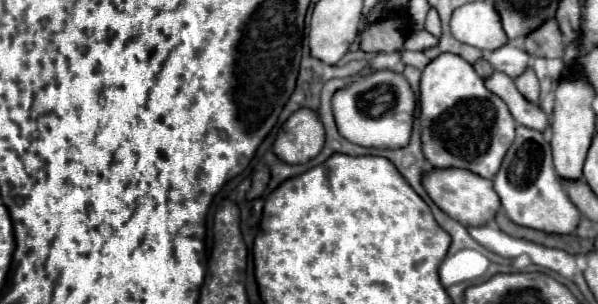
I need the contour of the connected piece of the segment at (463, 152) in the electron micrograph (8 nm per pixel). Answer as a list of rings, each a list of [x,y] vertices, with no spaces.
[[[440,55],[422,71],[420,79],[420,129],[422,153],[434,169],[466,169],[484,179],[492,179],[514,141],[516,121],[506,103],[486,89],[464,59]]]

